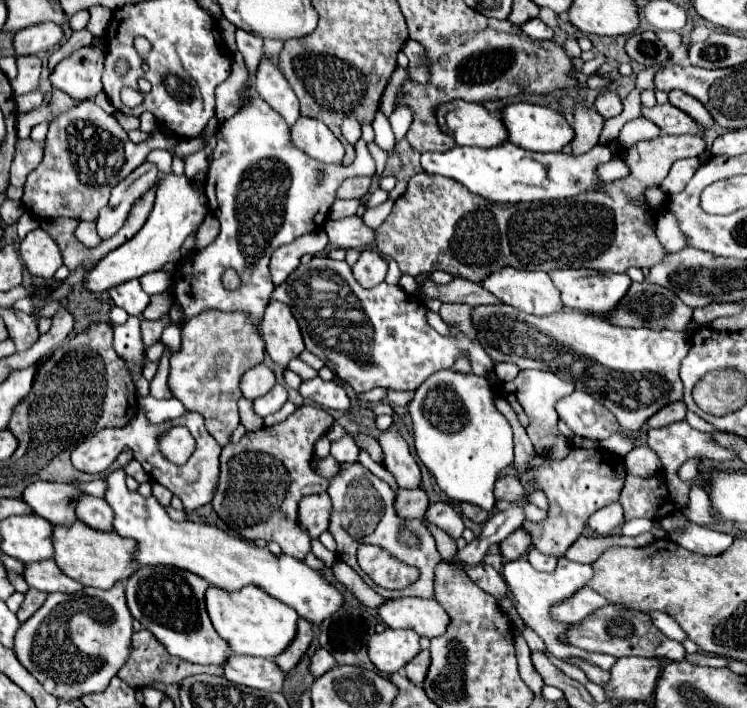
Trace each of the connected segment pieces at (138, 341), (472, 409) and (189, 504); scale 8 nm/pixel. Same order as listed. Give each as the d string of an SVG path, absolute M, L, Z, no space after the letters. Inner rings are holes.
M128 318L126 324L122 326L114 326L114 346L118 350L118 354L128 360L128 366L132 368L134 374L134 383L138 396L146 396L149 394L150 383L142 375L142 338L140 338L140 320L138 318Z
M440 370L440 372L434 372L432 376L428 376L428 378L420 384L420 388L414 392L414 398L412 398L410 404L408 404L408 412L410 412L410 416L412 416L416 452L418 452L420 460L422 460L422 464L434 474L436 484L440 486L440 490L442 490L450 500L456 500L456 502L470 502L470 504L476 504L476 506L480 506L480 508L484 508L484 510L488 510L488 512L494 508L494 494L492 494L494 482L498 480L500 472L506 470L506 468L512 464L512 460L514 460L512 428L510 428L508 420L496 410L492 396L494 396L494 392L490 392L490 386L488 386L488 382L486 382L484 378L480 378L480 376L476 376L476 374L462 374L462 372L454 372L454 370Z
M138 410L136 418L130 420L128 426L124 428L104 428L100 432L96 432L92 438L84 440L82 444L78 444L72 452L72 464L80 470L80 472L104 472L116 458L118 454L124 450L124 448L130 448L134 452L134 458L142 464L142 468L150 474L152 480L160 482L162 486L166 486L174 496L178 496L184 504L184 510L190 512L190 510L196 510L204 504L208 504L212 498L214 498L214 490L218 486L218 474L220 474L220 462L218 462L218 456L220 456L220 444L210 436L210 432L204 428L204 422L200 420L200 416L196 416L194 412L186 412L184 416L176 418L176 420L168 420L168 424L158 424L158 426L152 426L148 424L148 420L144 418L144 412ZM174 426L186 426L190 430L190 434L196 438L196 450L194 454L188 458L186 464L182 466L176 466L172 464L170 460L164 458L164 454L160 452L158 448L158 438L174 428Z

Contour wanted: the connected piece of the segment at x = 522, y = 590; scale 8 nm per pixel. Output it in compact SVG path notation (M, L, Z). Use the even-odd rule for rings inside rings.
M518 558L518 560L512 560L512 562L506 562L504 570L504 580L506 584L510 586L510 592L512 592L512 600L516 604L516 610L518 614L522 616L522 620L546 642L548 650L568 662L572 658L580 658L580 660L586 660L602 670L610 670L614 664L616 664L616 658L614 656L606 656L606 654L592 654L592 652L580 652L580 648L572 648L568 644L560 644L560 640L556 640L556 636L560 636L560 632L564 632L564 628L568 628L568 624L552 624L552 620L548 620L548 608L560 600L566 600L568 596L572 596L572 592L576 592L578 588L586 586L586 582L592 578L592 566L590 564L580 564L580 562L570 562L568 558L560 558L558 560L558 566L554 572L538 572L534 570L526 558Z

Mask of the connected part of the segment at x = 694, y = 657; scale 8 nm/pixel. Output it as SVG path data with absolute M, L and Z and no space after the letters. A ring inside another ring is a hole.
M696 652L696 654L688 654L686 658L688 658L688 662L700 664L700 666L714 666L714 668L726 666L726 664L730 662L728 658L718 658L718 656L710 656L710 654L704 654L704 652Z

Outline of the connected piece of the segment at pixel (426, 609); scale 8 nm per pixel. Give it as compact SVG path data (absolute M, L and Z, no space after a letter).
M398 598L378 608L388 628L410 628L426 638L442 636L450 624L450 616L436 600Z

